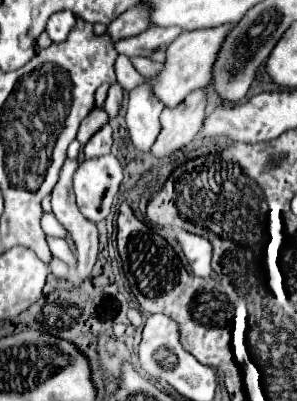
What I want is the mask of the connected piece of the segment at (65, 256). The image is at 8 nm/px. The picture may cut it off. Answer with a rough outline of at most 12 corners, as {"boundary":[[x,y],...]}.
{"boundary":[[46,236],[52,256],[72,266],[72,250],[66,240]]}

